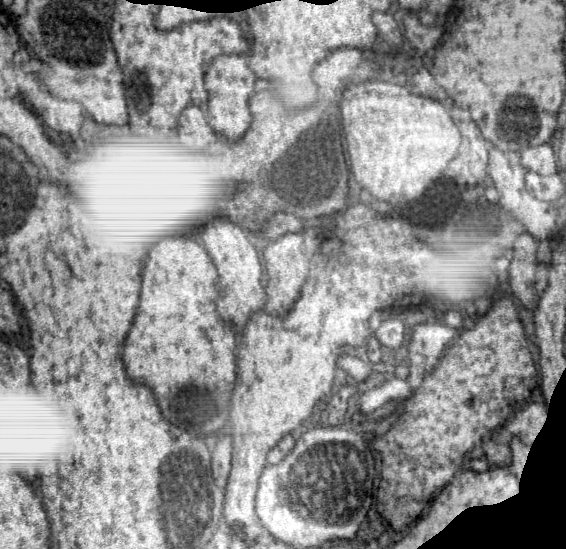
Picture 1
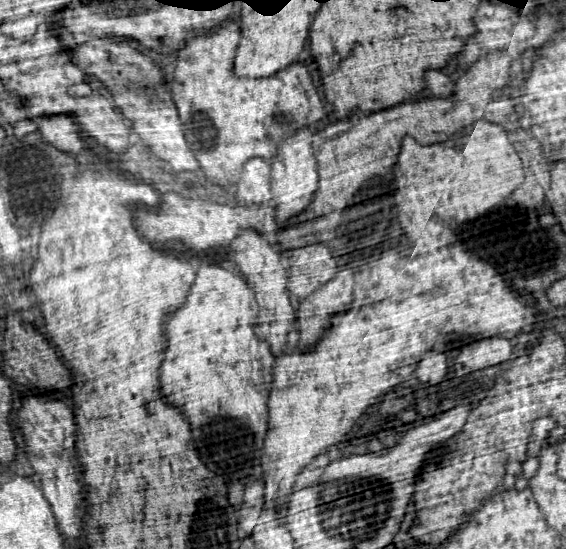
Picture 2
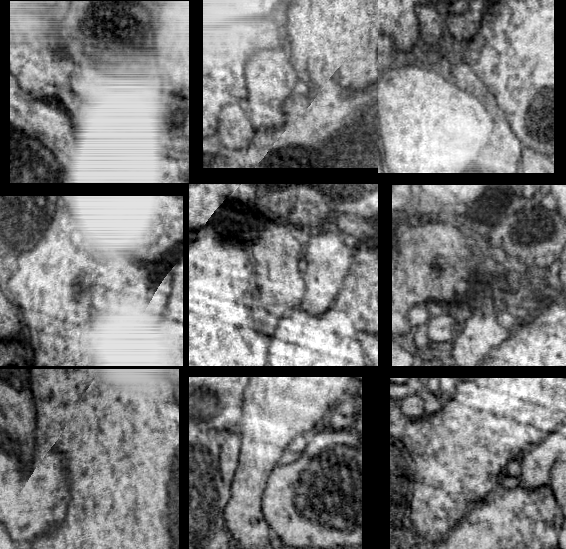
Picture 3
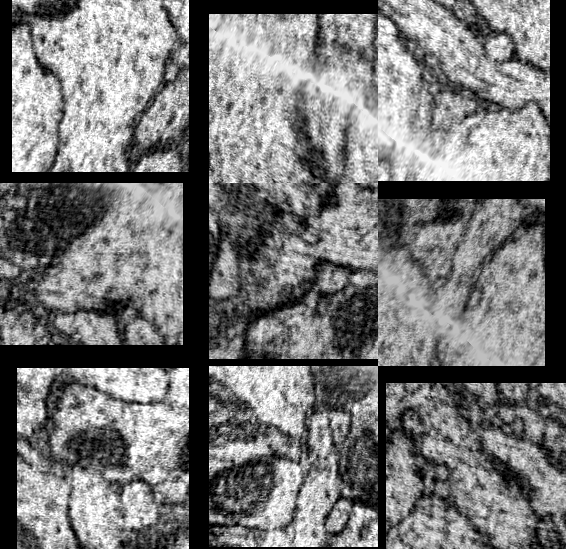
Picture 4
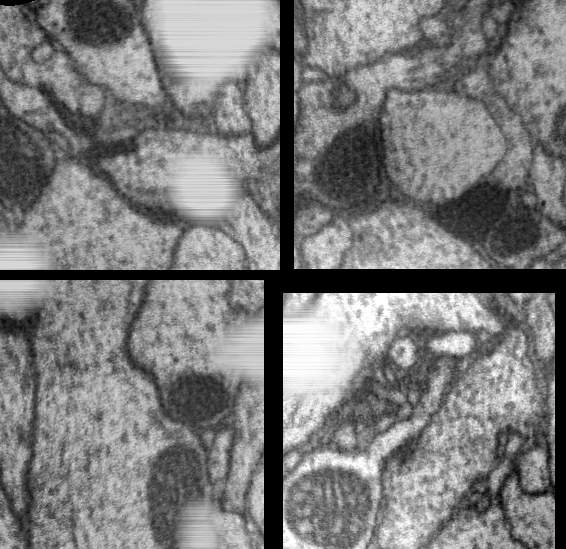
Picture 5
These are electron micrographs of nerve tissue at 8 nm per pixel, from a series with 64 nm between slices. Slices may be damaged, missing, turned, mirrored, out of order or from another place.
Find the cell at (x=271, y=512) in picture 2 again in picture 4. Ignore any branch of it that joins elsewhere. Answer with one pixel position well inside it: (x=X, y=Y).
(x=320, y=491)

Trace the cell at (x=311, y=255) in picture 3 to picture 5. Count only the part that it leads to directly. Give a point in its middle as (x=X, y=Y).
(x=323, y=251)

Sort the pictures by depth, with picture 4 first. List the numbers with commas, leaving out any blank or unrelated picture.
4, 2, 5, 1, 3

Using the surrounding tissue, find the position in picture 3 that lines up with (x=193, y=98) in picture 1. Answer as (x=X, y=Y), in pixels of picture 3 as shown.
(x=234, y=94)

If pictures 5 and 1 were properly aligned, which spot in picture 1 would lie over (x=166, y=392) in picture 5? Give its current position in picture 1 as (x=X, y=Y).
(x=165, y=397)

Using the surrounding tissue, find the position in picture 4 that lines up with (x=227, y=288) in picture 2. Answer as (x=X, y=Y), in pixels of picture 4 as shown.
(x=509, y=266)

